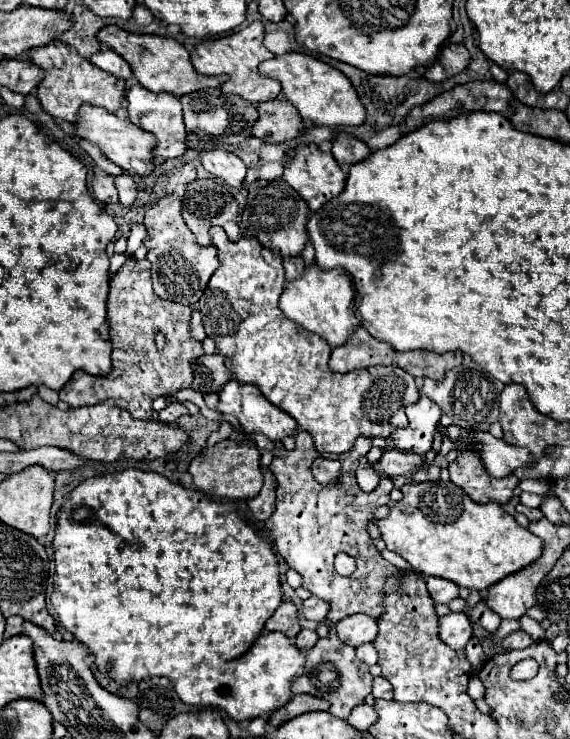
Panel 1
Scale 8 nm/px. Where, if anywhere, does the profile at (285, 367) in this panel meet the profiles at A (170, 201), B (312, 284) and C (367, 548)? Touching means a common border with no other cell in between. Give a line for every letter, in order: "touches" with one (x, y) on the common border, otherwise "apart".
A: touches (211, 274)
B: touches (296, 323)
C: touches (312, 440)

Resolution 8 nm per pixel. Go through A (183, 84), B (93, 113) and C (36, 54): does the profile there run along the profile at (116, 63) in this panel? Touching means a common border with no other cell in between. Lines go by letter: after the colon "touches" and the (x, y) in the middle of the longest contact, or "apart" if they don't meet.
A: touches (123, 59)
B: apart
C: touches (107, 71)

